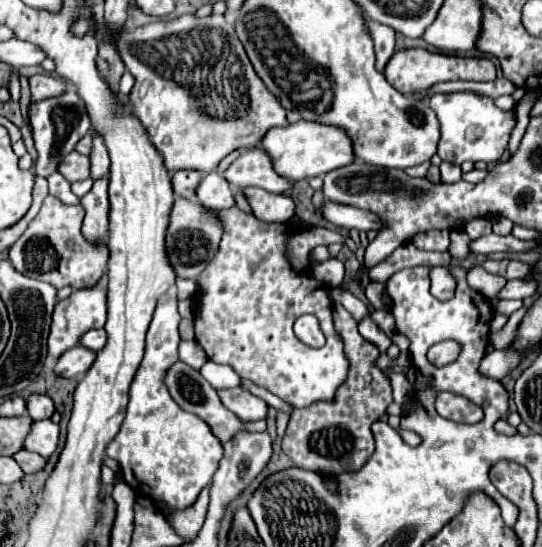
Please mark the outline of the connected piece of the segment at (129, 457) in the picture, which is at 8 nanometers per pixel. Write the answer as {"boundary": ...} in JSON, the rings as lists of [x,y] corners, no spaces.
{"boundary":[[[169,293],[159,301],[153,313],[147,331],[145,357],[129,389],[127,415],[115,441],[107,445],[107,457],[119,461],[125,483],[129,483],[139,495],[149,495],[151,499],[165,501],[169,507],[183,509],[193,505],[197,495],[211,485],[215,469],[223,457],[223,445],[211,433],[211,427],[197,415],[183,411],[163,385],[165,371],[179,359],[179,319],[177,297]]]}

